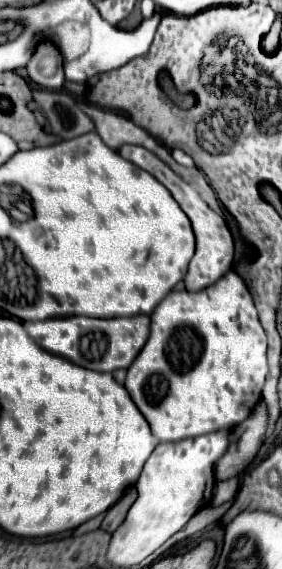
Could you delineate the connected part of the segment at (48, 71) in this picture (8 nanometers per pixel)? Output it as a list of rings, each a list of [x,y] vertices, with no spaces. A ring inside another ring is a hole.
[[[41,41],[27,63],[27,73],[31,81],[45,89],[61,89],[63,75],[63,55],[53,41]]]

